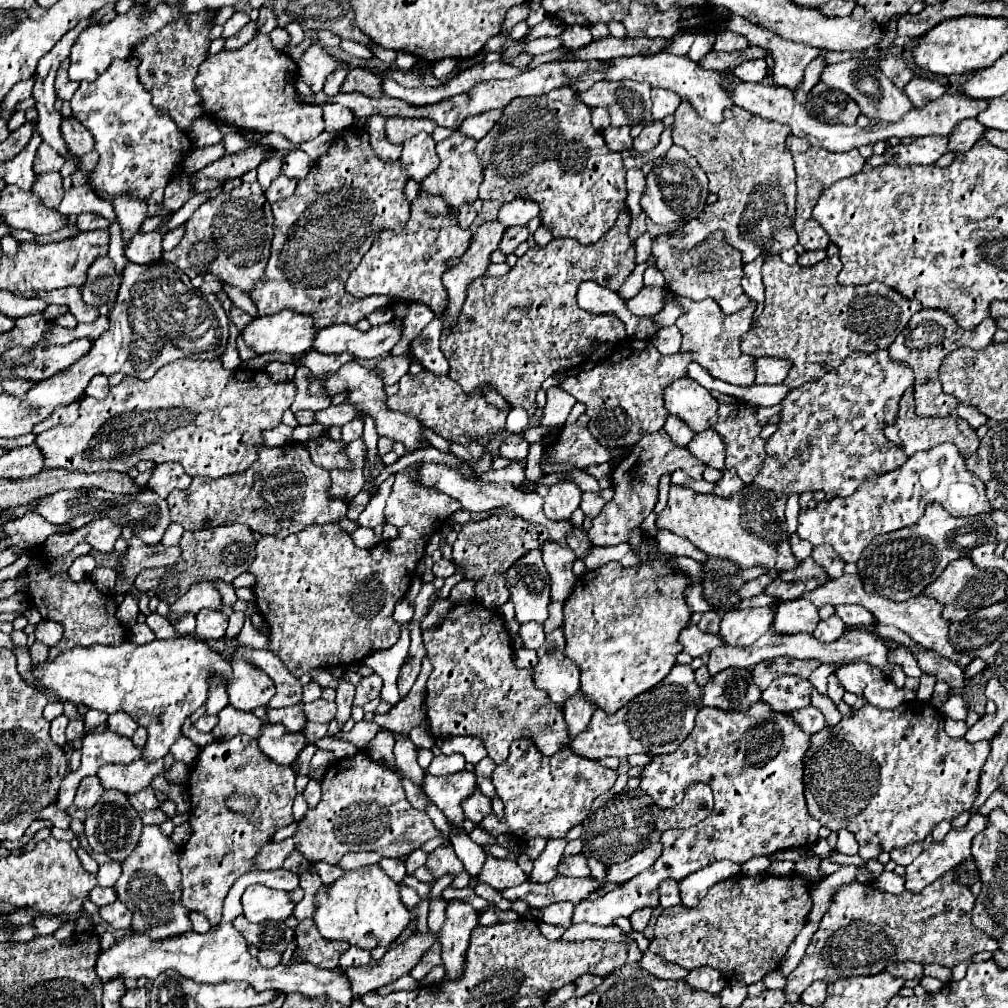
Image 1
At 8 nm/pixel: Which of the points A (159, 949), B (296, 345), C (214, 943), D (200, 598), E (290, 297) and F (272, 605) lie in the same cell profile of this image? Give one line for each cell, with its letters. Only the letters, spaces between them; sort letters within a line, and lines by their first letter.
A C
B
D
E
F

